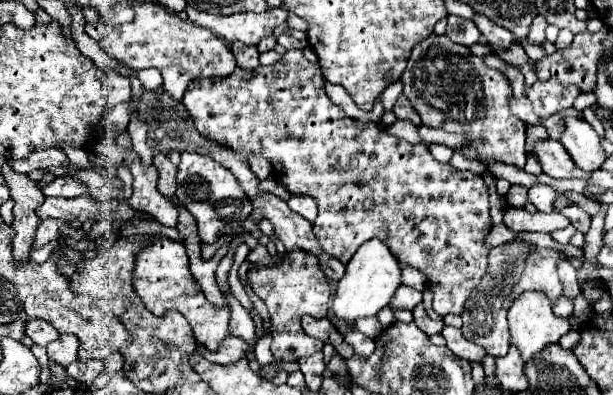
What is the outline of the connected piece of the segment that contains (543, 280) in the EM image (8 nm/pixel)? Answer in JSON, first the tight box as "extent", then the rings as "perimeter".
{"extent":[513,248,561,300],"perimeter":[[[535,248],[535,252],[527,256],[527,266],[517,286],[513,288],[513,298],[517,298],[525,290],[541,290],[549,296],[549,300],[559,298],[561,296],[561,284],[557,276],[559,260],[561,260],[559,252]]]}

